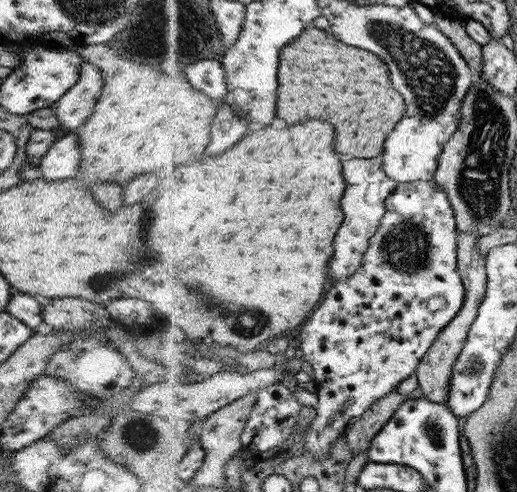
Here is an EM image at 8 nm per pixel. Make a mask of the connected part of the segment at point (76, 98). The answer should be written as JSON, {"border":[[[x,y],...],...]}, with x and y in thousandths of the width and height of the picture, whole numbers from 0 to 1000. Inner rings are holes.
{"border":[[[161,126],[149,169],[104,211],[114,256],[135,268],[161,256],[180,230],[199,171],[197,144],[186,132]]]}

